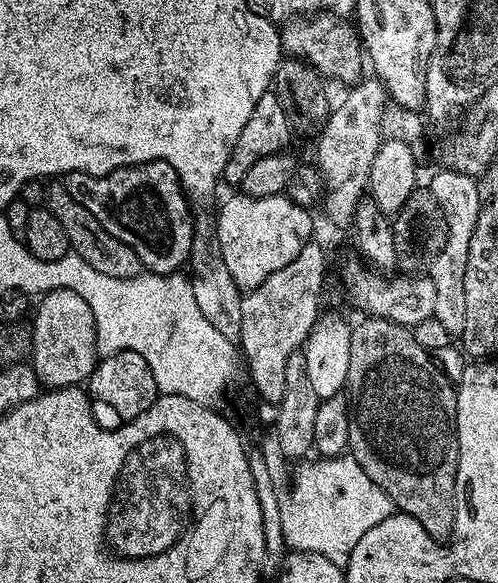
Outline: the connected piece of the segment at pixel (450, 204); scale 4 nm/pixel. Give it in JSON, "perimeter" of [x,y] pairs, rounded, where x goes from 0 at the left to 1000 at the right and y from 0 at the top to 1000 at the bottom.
{"perimeter":[[[896,286],[882,290],[880,297],[857,312],[857,322],[863,331],[873,334],[882,355],[890,355],[890,369],[898,376],[898,417],[890,424],[890,431],[882,431],[869,456],[857,463],[859,475],[873,485],[873,533],[867,544],[882,547],[882,554],[890,554],[890,561],[904,575],[922,575],[930,568],[938,547],[938,518],[930,508],[930,475],[938,465],[938,434],[946,431],[946,407],[954,403],[954,383],[966,353],[962,310],[958,304],[922,297],[918,292]]]}

